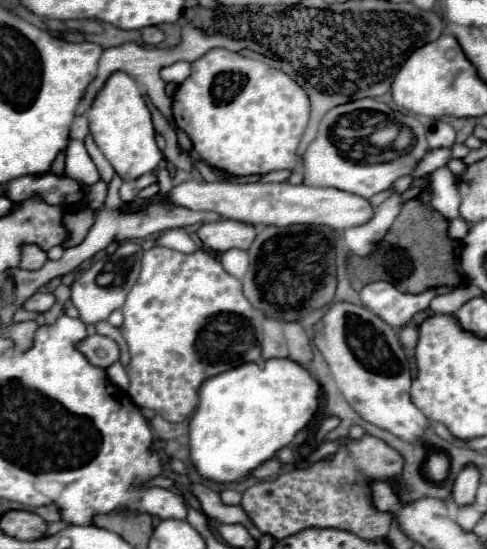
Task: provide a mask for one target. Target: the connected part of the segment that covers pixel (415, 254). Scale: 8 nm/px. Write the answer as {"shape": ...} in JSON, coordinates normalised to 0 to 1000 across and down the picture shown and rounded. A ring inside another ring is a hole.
{"shape":[[[871,341],[871,359],[858,355],[854,362],[842,362],[821,395],[813,399],[801,424],[780,439],[780,450],[772,454],[772,472],[760,464],[756,472],[735,472],[747,490],[735,490],[743,497],[739,515],[727,523],[743,523],[760,512],[801,512],[830,534],[867,534],[887,523],[936,523],[957,515],[957,501],[945,486],[945,439],[932,439],[920,432],[920,410],[924,403],[903,392],[883,370],[883,352]],[[805,457],[809,457],[809,483],[805,483]]]}

